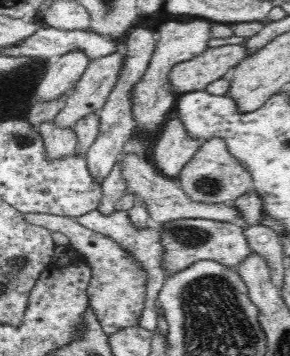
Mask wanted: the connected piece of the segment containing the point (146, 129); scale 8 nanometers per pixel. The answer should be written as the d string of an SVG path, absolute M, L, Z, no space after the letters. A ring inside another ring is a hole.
M199 17L188 21L188 23L168 21L168 23L156 25L157 41L148 70L144 76L138 79L138 83L132 89L132 113L134 113L138 134L150 139L153 135L161 133L162 125L173 115L170 113L170 109L174 107L174 101L176 101L176 97L170 89L167 76L170 75L173 66L195 59L209 48L208 42L213 39L211 33L212 25L213 22L211 20Z

